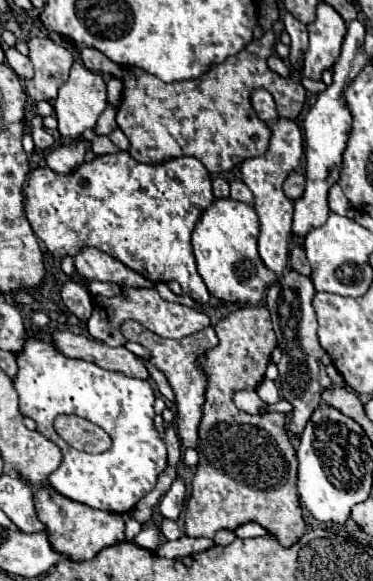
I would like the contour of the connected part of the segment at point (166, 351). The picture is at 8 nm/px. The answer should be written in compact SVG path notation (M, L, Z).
M124 322L122 326L122 334L126 340L130 342L138 342L142 346L146 346L152 352L152 360L150 364L154 364L158 370L162 370L174 390L176 396L176 430L178 430L178 438L182 442L184 448L196 448L198 442L198 424L202 418L202 404L204 404L204 390L206 390L206 378L204 372L196 366L196 358L200 354L204 354L204 350L210 350L212 346L216 346L216 332L212 326L186 336L182 340L168 340L168 338L160 338L156 334L152 334L150 330L144 330L144 326L140 326L138 322Z

